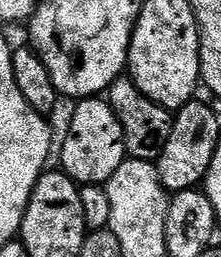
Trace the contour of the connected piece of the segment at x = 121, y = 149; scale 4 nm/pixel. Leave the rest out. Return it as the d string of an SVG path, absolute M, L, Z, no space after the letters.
M102 97L82 99L76 106L79 107L71 114L71 127L63 142L62 173L77 184L106 184L129 157L123 126L110 101Z

